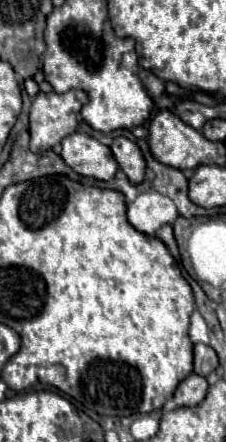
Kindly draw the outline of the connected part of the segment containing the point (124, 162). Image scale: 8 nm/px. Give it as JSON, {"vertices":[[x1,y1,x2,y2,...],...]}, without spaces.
{"vertices":[[117,137,111,145,111,151,113,151,119,167,129,177,129,181,133,185,139,185,145,179,145,159,143,159,137,143,129,141,127,137]]}

